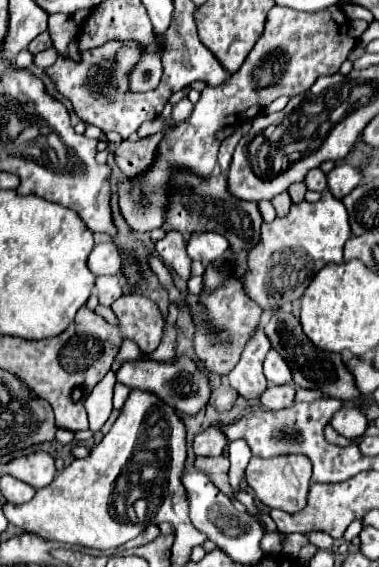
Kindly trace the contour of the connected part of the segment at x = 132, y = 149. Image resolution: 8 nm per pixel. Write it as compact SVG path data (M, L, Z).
M157 132L149 138L137 140L137 142L125 140L115 150L115 160L127 178L137 178L137 176L145 174L145 170L149 170L149 166L153 166L155 158L157 158L157 148L159 148L159 142L163 136L165 136L165 132Z

